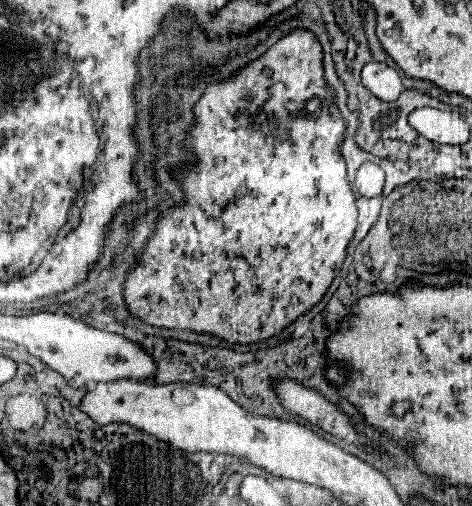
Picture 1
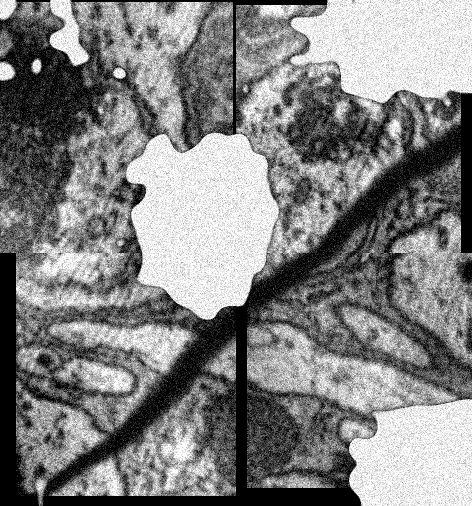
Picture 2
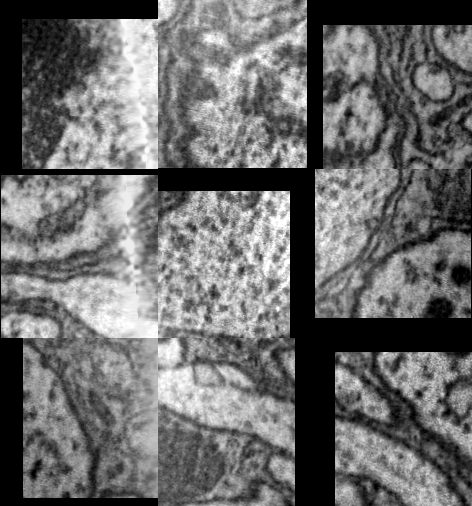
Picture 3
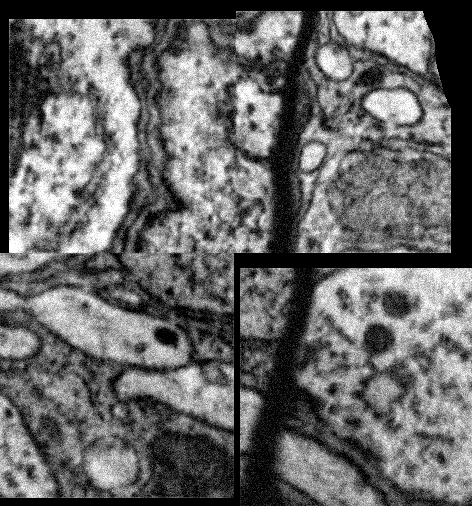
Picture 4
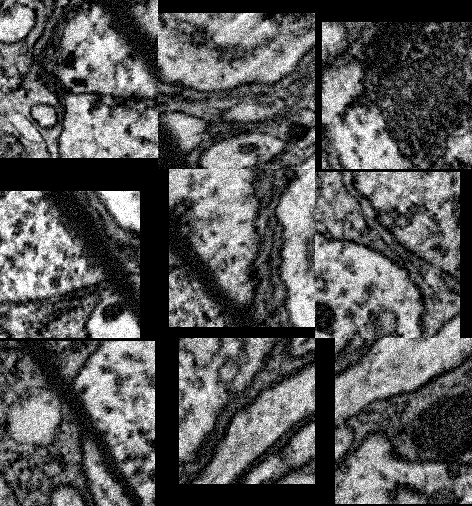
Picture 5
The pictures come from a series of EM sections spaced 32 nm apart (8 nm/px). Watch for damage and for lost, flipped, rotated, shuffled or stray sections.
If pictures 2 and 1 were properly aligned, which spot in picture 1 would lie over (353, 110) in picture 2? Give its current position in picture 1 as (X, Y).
(298, 115)

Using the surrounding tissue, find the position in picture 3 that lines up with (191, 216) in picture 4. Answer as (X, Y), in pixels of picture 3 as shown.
(179, 211)

